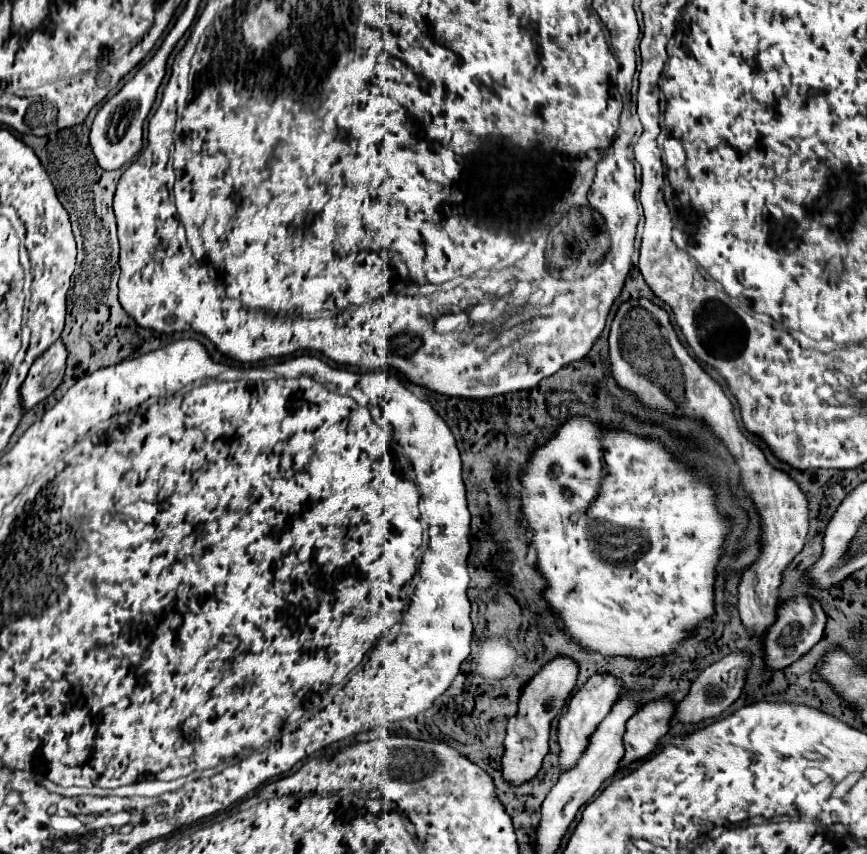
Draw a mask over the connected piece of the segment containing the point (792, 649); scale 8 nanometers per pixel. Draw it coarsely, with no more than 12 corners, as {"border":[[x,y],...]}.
{"border":[[806,597],[778,607],[764,639],[766,663],[782,669],[822,637],[826,615]]}

